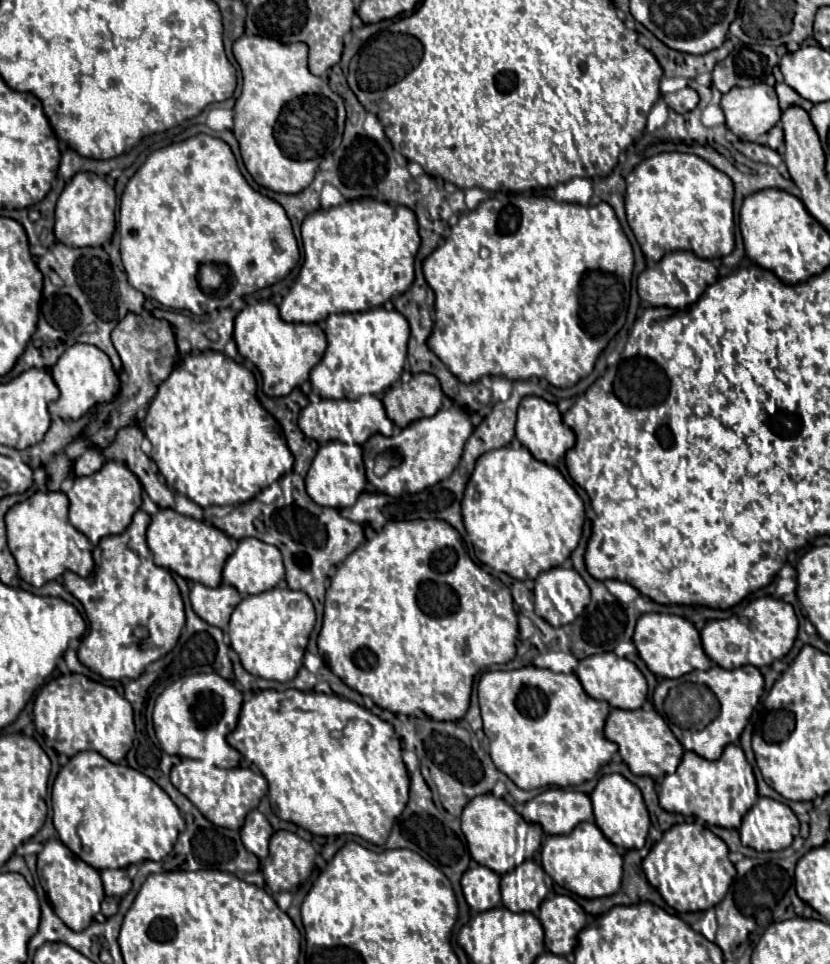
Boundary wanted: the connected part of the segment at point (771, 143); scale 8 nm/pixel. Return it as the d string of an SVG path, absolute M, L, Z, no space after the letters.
M774 125L768 135L766 135L766 145L774 151L780 151L782 149L782 143L784 143L784 137L782 137L782 127L780 125Z

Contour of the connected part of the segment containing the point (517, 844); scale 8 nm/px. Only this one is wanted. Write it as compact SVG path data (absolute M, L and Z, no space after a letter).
M492 793L478 795L464 807L462 831L472 859L498 875L508 873L508 869L515 869L525 860L532 859L534 853L540 849L540 841L544 835L538 823L526 821L510 803L494 797Z

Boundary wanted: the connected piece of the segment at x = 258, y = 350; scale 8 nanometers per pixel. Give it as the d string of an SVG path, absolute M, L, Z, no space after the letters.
M258 301L246 305L234 319L234 341L242 357L250 359L264 377L264 393L270 397L282 397L294 387L300 387L310 369L320 361L326 349L326 335L316 323L286 323L282 321L278 307L270 301Z

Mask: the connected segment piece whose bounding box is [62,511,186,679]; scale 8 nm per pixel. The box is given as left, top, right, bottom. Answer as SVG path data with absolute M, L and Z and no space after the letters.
M138 511L128 525L128 529L120 535L110 535L100 541L102 559L108 559L100 563L100 571L94 575L94 579L82 579L72 571L66 571L62 575L64 587L84 605L86 617L90 623L88 633L80 641L78 647L78 659L102 675L104 679L136 679L146 665L152 661L158 661L166 653L174 649L174 645L180 639L180 633L186 625L186 613L184 613L184 601L178 591L178 585L174 583L168 569L154 565L152 553L146 543L146 529L150 523L150 515L144 511Z

